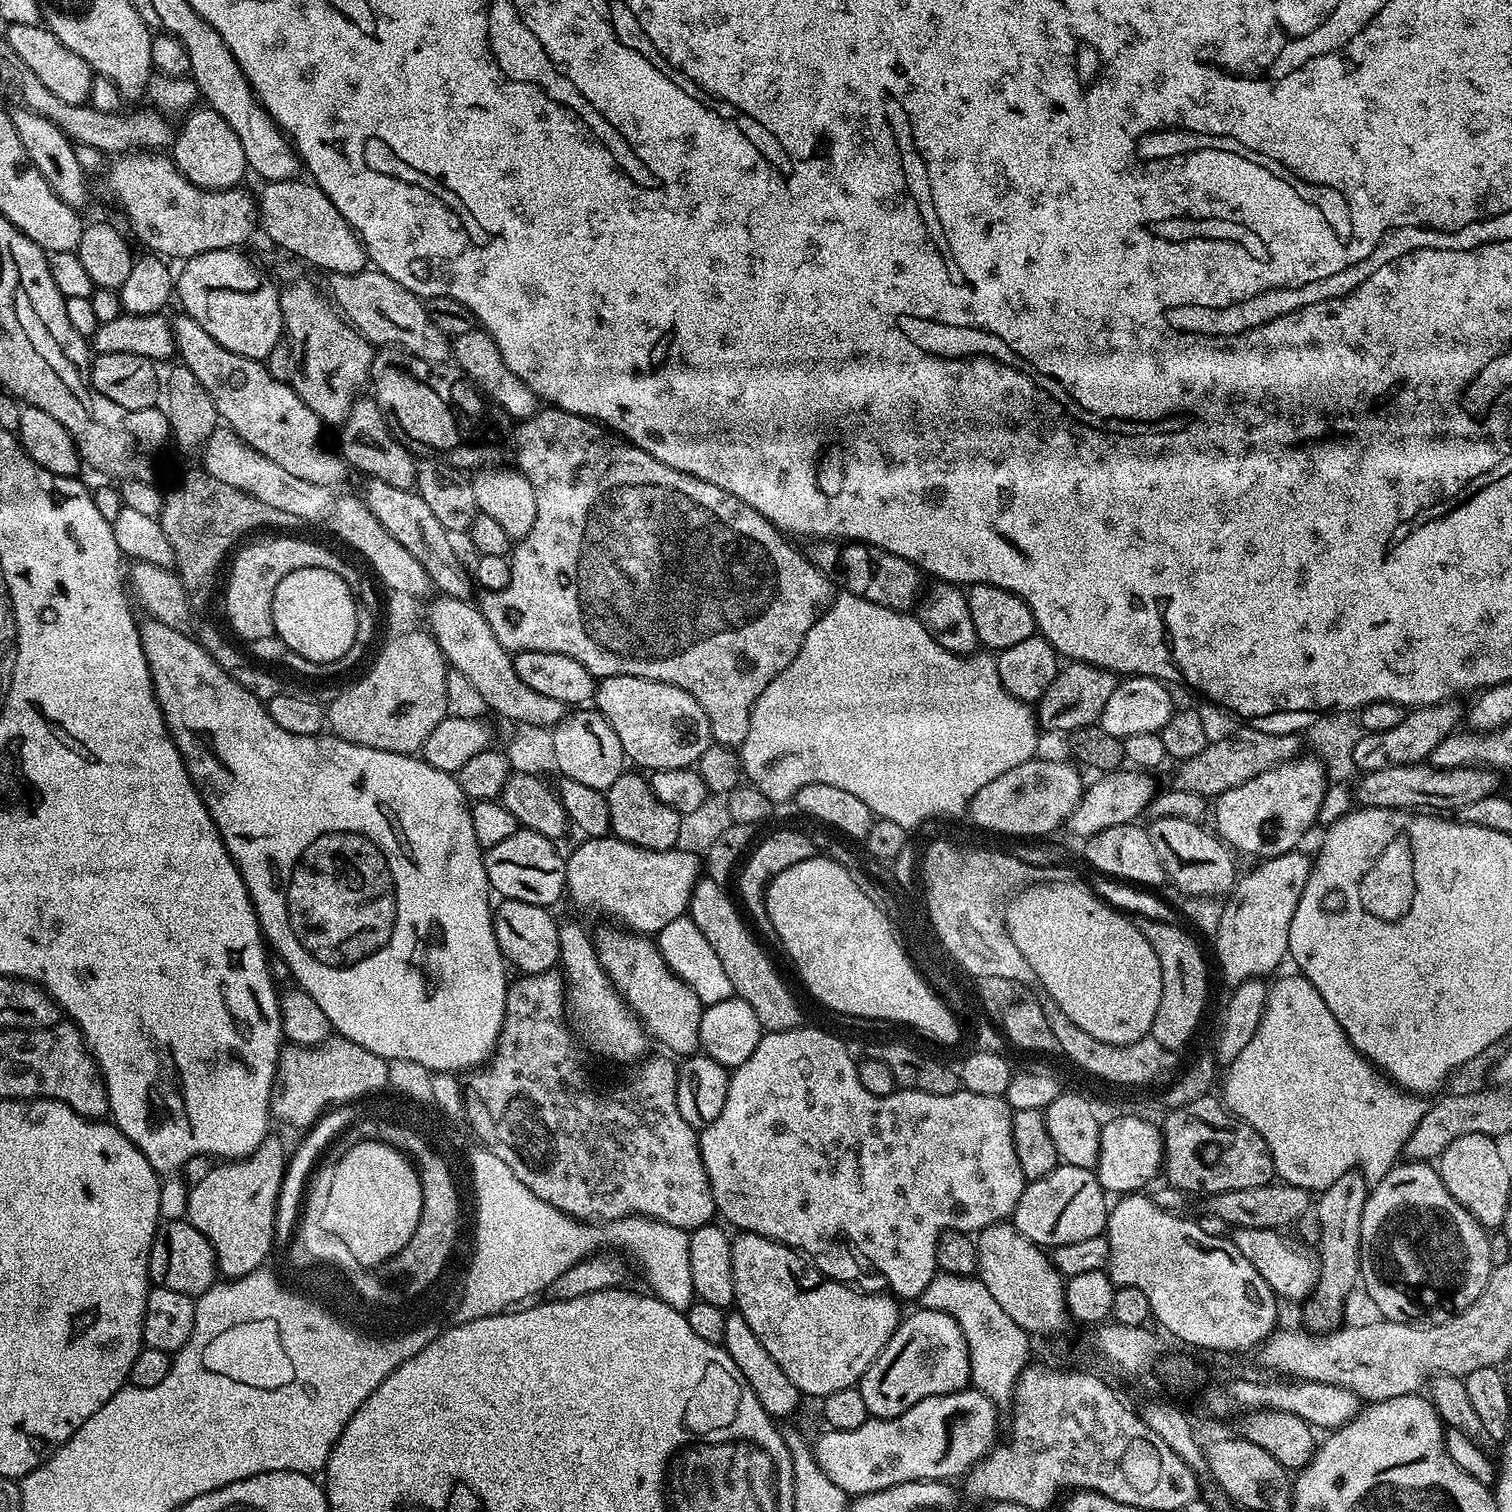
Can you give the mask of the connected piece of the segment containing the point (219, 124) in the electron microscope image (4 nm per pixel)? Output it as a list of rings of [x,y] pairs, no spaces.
[[[200,106],[189,111],[182,123],[184,125],[181,128],[179,125],[170,145],[170,155],[182,175],[194,182],[194,186],[205,190],[237,187],[249,167],[246,153],[242,151],[242,142],[238,142],[238,134],[234,134],[230,122],[226,122],[226,118],[222,118],[222,114],[213,108]]]

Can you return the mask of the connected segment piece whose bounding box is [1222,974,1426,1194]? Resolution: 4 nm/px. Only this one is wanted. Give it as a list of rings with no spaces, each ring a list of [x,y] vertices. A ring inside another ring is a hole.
[[[1299,974],[1284,976],[1276,985],[1273,983],[1269,987],[1268,1001],[1264,1007],[1262,1022],[1258,1026],[1258,1030],[1254,1030],[1254,1038],[1250,1038],[1246,1050],[1242,1050],[1242,1054],[1238,1054],[1238,1058],[1234,1058],[1234,1062],[1227,1065],[1226,1072],[1228,1072],[1228,1077],[1224,1080],[1222,1100],[1228,1111],[1245,1120],[1251,1128],[1258,1130],[1258,1134],[1262,1134],[1262,1138],[1272,1155],[1272,1161],[1276,1167],[1276,1176],[1283,1183],[1299,1188],[1307,1188],[1309,1193],[1312,1194],[1319,1194],[1325,1188],[1334,1186],[1334,1182],[1338,1178],[1342,1178],[1342,1174],[1359,1168],[1362,1169],[1369,1181],[1375,1182],[1382,1179],[1401,1159],[1404,1143],[1408,1141],[1410,1134],[1414,1134],[1414,1126],[1418,1126],[1418,1122],[1422,1122],[1422,1114],[1426,1107],[1425,1101],[1420,1101],[1423,1099],[1412,1094],[1401,1094],[1397,1091],[1372,1063],[1355,1048],[1350,1042],[1350,1038],[1346,1038],[1342,1026],[1338,1026],[1334,1014],[1330,1014],[1326,1002],[1322,1002],[1322,994],[1318,994],[1318,990],[1314,990],[1311,982],[1305,976]]]

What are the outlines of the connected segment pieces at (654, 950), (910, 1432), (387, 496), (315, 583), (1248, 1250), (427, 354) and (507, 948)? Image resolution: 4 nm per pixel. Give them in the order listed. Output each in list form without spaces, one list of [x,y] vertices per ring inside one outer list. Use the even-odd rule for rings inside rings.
[[[600,928],[594,932],[601,966],[655,1043],[657,1040],[665,1044],[669,1053],[677,1052],[680,1058],[693,1055],[700,1047],[700,1015],[705,1005],[684,980],[679,980],[668,969],[655,939],[620,928]]]
[[[975,1390],[951,1392],[941,1396],[931,1396],[906,1410],[900,1416],[889,1420],[870,1418],[858,1430],[824,1430],[816,1440],[814,1459],[822,1466],[822,1474],[838,1486],[838,1490],[847,1492],[855,1498],[870,1494],[874,1490],[886,1490],[886,1486],[898,1486],[898,1482],[911,1480],[951,1481],[951,1476],[963,1477],[980,1460],[992,1451],[997,1443],[996,1417],[998,1411],[989,1397]]]
[[[371,478],[363,481],[364,492],[362,499],[364,504],[373,512],[378,522],[382,524],[406,548],[414,554],[414,558],[425,567],[426,573],[432,579],[433,589],[437,593],[458,598],[459,600],[471,601],[474,580],[466,569],[460,565],[456,552],[452,549],[450,533],[442,526],[438,519],[434,518],[433,511],[416,490],[390,486],[381,480]]]
[[[303,568],[294,570],[294,574],[286,574],[282,582],[274,590],[272,599],[272,627],[275,635],[280,636],[294,653],[309,659],[313,666],[323,666],[342,658],[350,646],[354,646],[356,632],[356,610],[358,600],[351,588],[330,570],[321,568]]]
[[[1232,1228],[1230,1239],[1234,1246],[1262,1274],[1262,1278],[1270,1286],[1270,1290],[1281,1301],[1297,1300],[1303,1302],[1307,1300],[1317,1280],[1320,1278],[1320,1266],[1317,1257],[1304,1244],[1295,1244],[1292,1240],[1287,1240],[1275,1228]]]
[[[369,266],[362,272],[332,274],[327,279],[327,291],[340,315],[373,346],[402,348],[411,356],[435,364],[447,364],[452,360],[452,340],[442,334],[434,322],[430,322],[430,314],[426,314],[424,309],[424,300],[406,290],[406,286],[394,282],[394,278]]]
[[[501,899],[492,910],[492,925],[500,953],[505,961],[517,968],[517,973],[533,976],[551,972],[560,959],[558,946],[558,920],[551,916],[542,904]]]

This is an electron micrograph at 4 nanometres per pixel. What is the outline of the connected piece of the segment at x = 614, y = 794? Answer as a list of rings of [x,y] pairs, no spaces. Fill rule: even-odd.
[[[636,770],[625,771],[624,775],[616,779],[614,786],[607,790],[611,835],[646,850],[665,852],[677,847],[680,813],[666,806],[666,802],[658,802],[658,798],[652,793],[651,783],[639,775],[643,776]]]

